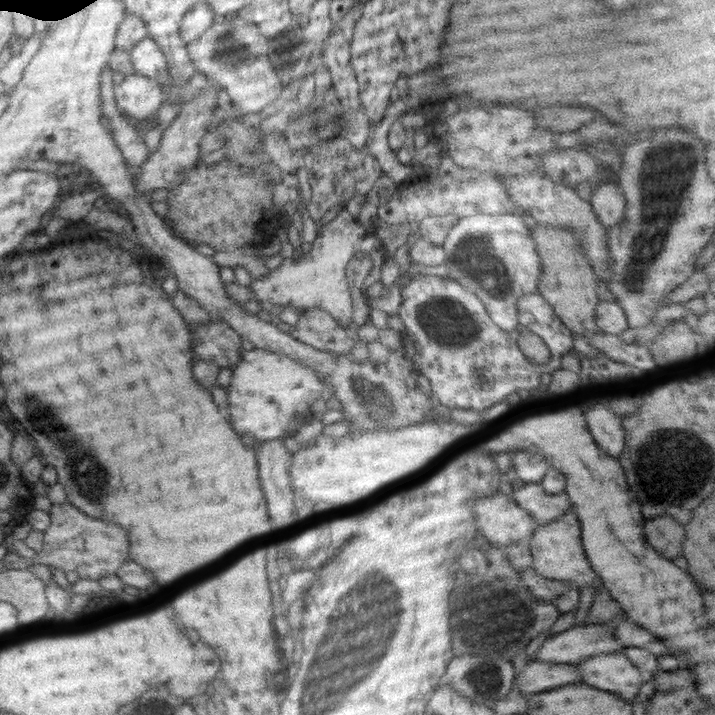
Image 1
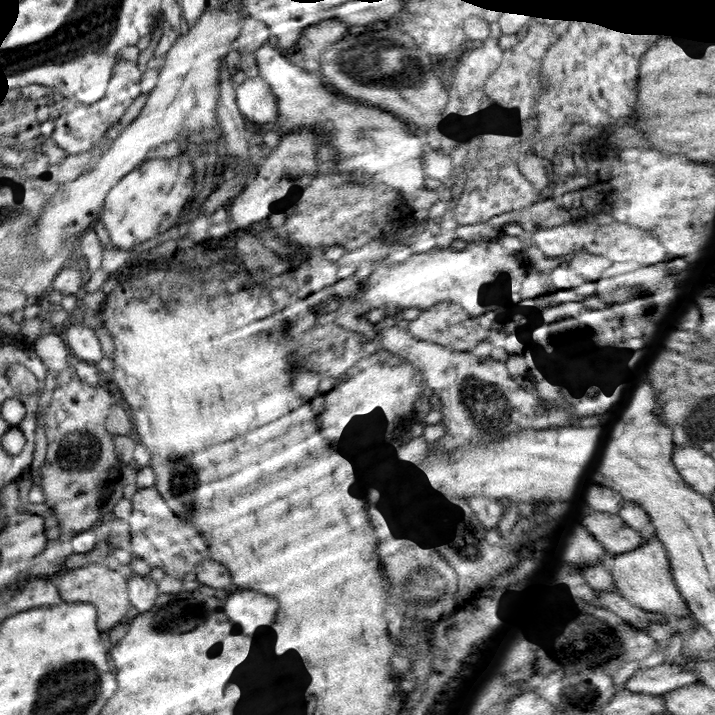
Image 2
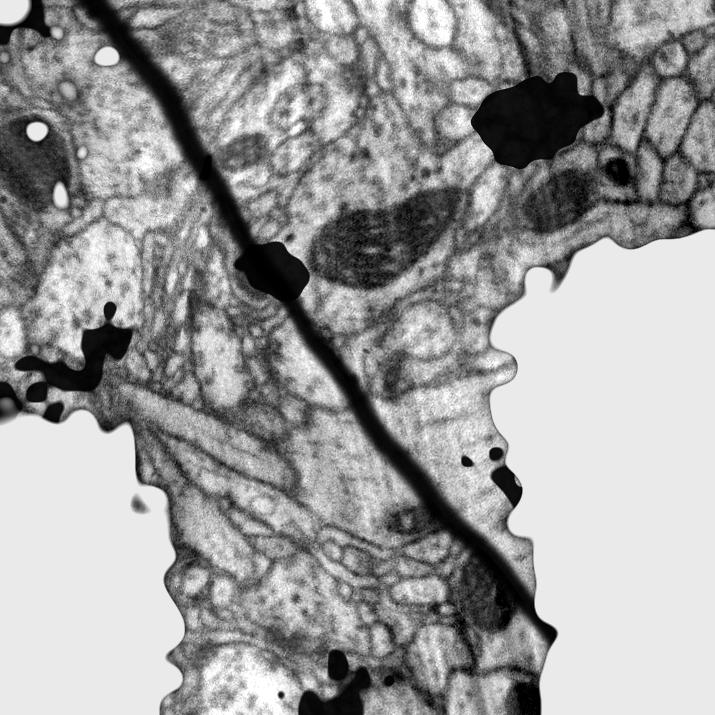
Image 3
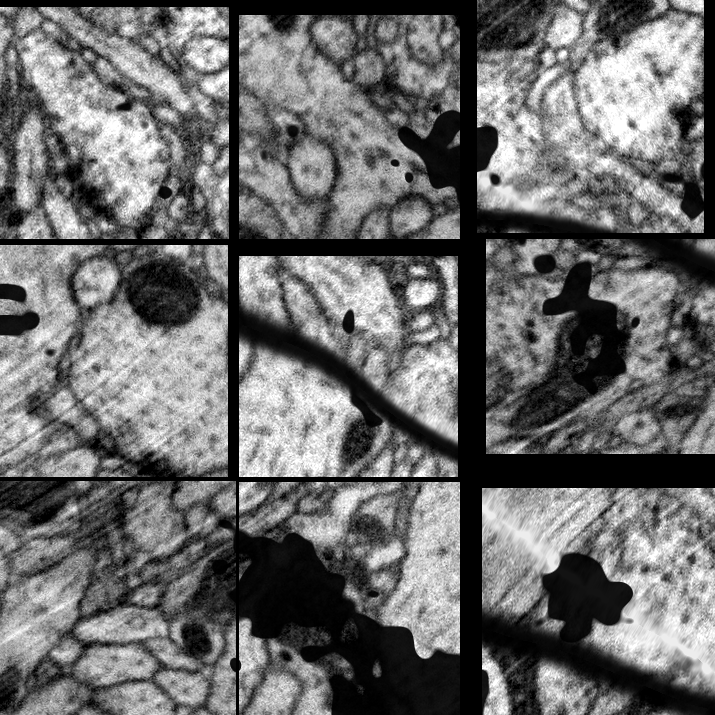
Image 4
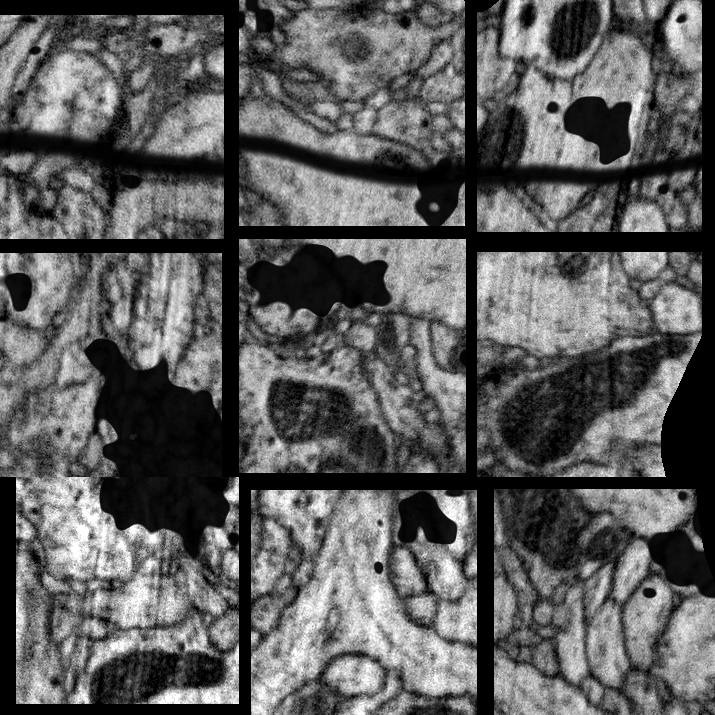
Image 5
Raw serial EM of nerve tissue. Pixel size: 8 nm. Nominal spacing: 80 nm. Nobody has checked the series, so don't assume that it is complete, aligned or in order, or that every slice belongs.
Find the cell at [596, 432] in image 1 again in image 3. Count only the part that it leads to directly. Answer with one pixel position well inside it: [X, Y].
[432, 20]

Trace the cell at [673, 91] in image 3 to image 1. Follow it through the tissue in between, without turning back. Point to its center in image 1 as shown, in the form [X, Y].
[614, 673]

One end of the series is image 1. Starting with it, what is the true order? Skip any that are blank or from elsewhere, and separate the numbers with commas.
1, 2, 5, 4, 3

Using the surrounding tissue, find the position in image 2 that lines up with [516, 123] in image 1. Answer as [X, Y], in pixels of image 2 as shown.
[685, 179]

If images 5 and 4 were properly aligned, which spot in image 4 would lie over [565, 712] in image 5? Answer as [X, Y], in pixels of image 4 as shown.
[38, 627]

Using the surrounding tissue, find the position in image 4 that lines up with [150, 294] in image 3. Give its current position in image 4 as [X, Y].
[645, 169]

